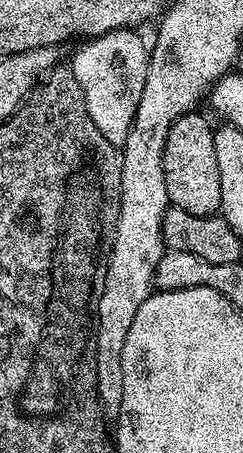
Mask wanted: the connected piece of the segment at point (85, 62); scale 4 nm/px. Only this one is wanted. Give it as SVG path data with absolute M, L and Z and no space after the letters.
M120 28L117 32L107 32L91 37L72 56L70 67L74 78L82 86L86 98L86 110L94 118L94 126L102 130L102 135L110 143L120 146L130 134L132 123L142 98L142 86L146 86L149 45L144 44L139 31Z

